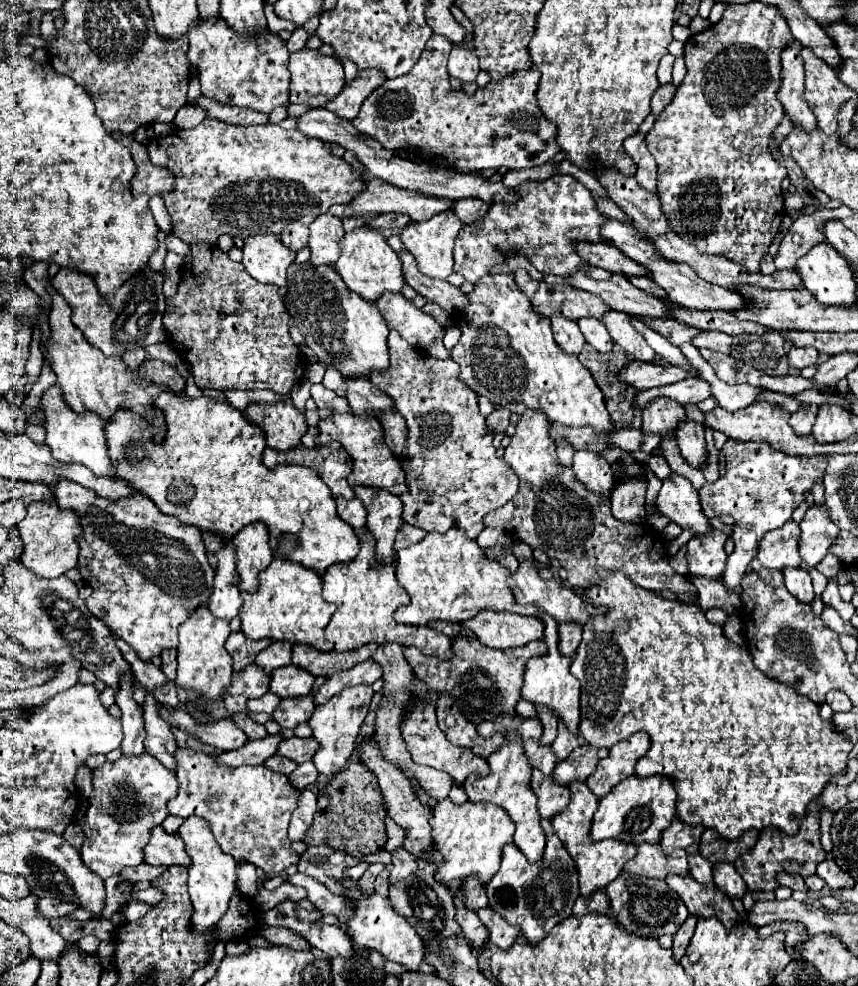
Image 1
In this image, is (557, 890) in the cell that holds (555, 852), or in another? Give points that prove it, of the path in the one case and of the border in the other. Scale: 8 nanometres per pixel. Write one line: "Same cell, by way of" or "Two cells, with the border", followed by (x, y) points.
Same cell, by way of (556, 871)

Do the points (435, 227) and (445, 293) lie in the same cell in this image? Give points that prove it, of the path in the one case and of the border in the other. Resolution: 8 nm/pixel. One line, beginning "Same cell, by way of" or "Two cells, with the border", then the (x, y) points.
Two cells, with the border (401, 236), (404, 246), (416, 258), (417, 267), (420, 269), (420, 272), (427, 277), (446, 281)

